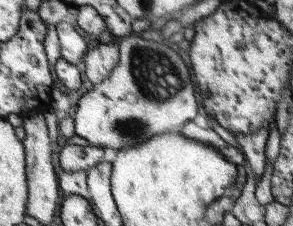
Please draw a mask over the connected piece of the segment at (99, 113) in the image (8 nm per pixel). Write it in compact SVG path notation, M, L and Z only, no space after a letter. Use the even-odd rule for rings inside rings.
M131 34L122 36L118 47L120 59L109 78L102 83L94 83L92 90L88 90L75 106L73 119L76 135L84 137L89 145L123 150L167 131L178 132L184 127L184 123L192 121L198 115L198 101L194 95L196 91L192 85L190 69L166 42L158 43L143 34Z

